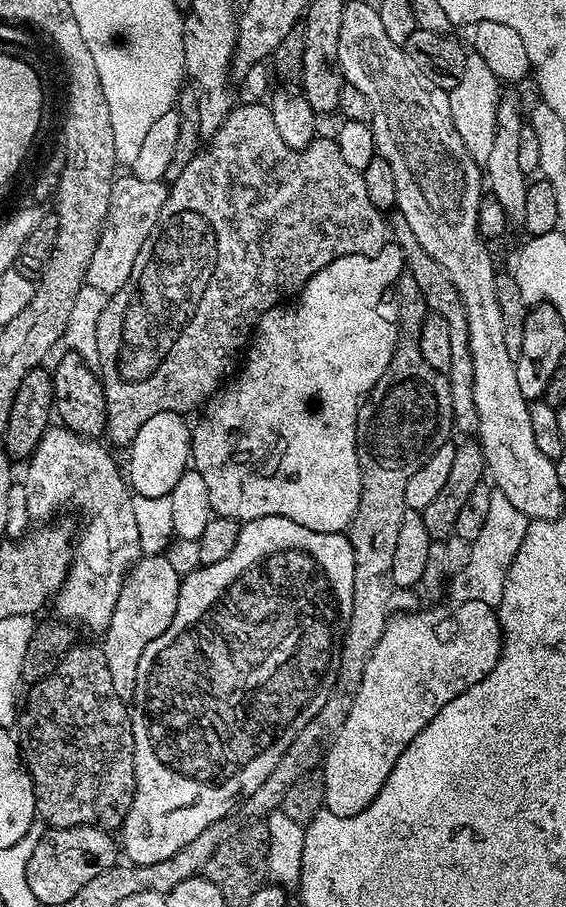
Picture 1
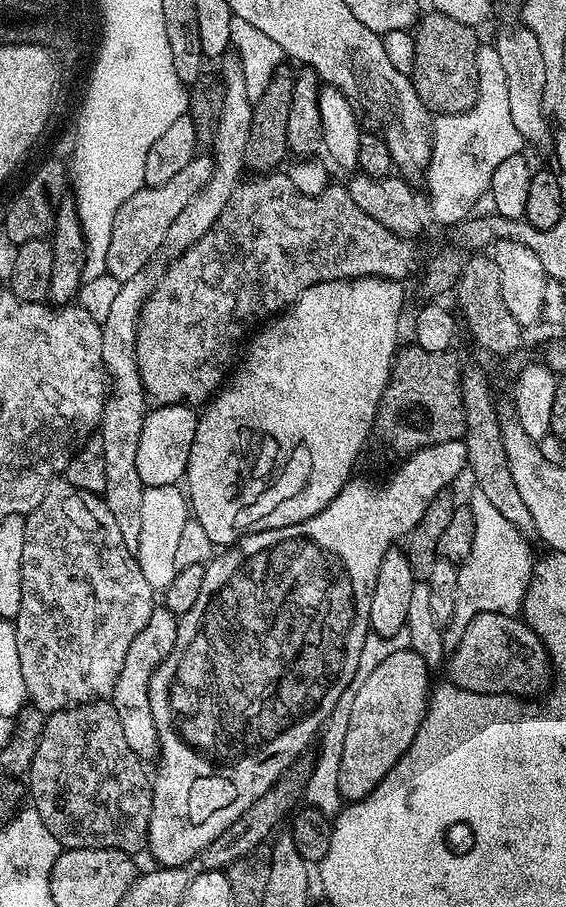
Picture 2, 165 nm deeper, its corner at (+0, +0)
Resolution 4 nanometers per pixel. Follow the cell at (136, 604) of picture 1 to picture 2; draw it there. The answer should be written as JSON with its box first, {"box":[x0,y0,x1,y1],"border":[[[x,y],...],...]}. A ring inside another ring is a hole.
{"box":[110,607,179,762],"border":[[[153,607],[150,622],[146,622],[146,626],[138,630],[134,642],[130,642],[130,650],[126,650],[122,671],[118,674],[118,682],[114,682],[110,697],[114,710],[118,710],[118,722],[122,725],[126,743],[145,762],[155,761],[160,755],[158,726],[154,726],[154,710],[150,710],[150,678],[156,667],[170,654],[170,650],[174,650],[179,625],[178,617],[169,608]]]}

